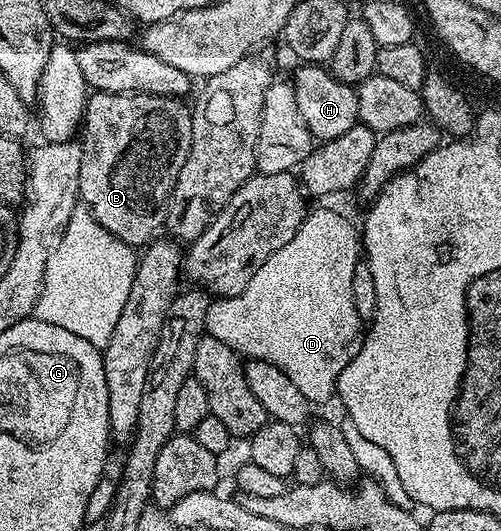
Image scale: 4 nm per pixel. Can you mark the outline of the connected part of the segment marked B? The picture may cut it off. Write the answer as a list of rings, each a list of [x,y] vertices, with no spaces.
[[[99,92],[90,95],[85,105],[83,136],[81,144],[81,165],[77,179],[79,200],[116,240],[130,246],[145,246],[150,243],[153,231],[159,228],[159,220],[153,215],[157,207],[168,201],[183,162],[191,150],[190,105],[176,96],[156,96],[150,92]]]

